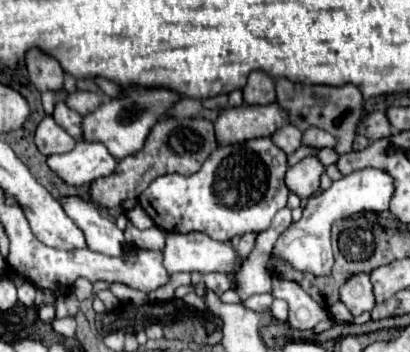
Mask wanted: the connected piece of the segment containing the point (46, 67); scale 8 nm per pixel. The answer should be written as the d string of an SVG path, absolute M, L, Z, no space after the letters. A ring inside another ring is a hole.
M30 50L26 56L26 68L28 68L30 82L40 92L64 90L64 70L54 58L38 50Z

